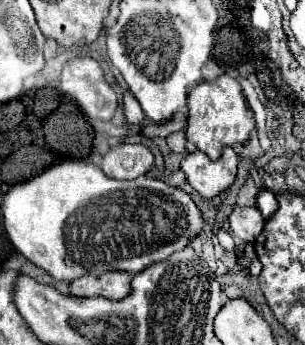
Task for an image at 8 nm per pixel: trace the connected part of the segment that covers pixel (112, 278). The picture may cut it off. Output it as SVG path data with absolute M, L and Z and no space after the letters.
M106 272L102 276L82 276L70 282L70 296L90 298L90 296L104 296L110 300L120 300L130 290L130 274Z

